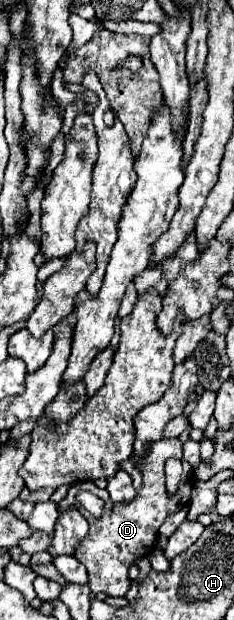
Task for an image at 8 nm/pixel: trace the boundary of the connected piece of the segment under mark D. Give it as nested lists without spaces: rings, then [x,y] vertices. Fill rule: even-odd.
[[[163,439],[163,441],[155,443],[151,447],[151,453],[147,453],[147,463],[139,463],[139,459],[133,459],[133,457],[131,457],[131,461],[137,467],[143,465],[141,467],[143,489],[137,493],[135,501],[117,505],[117,503],[111,503],[105,489],[99,489],[93,483],[75,483],[69,487],[67,497],[57,503],[57,507],[61,511],[65,511],[69,507],[77,507],[77,499],[75,499],[77,491],[91,491],[97,497],[105,499],[103,519],[95,519],[91,515],[87,517],[91,531],[89,531],[87,541],[83,541],[83,547],[79,547],[79,551],[75,551],[75,557],[89,571],[91,591],[93,593],[107,593],[109,597],[125,597],[127,595],[127,591],[131,587],[131,579],[129,579],[131,563],[139,559],[139,553],[141,553],[141,557],[145,557],[145,555],[149,555],[149,551],[153,551],[153,545],[157,541],[157,531],[163,525],[165,517],[179,511],[181,507],[185,507],[189,501],[189,495],[191,495],[191,489],[193,489],[193,469],[183,459],[183,447],[181,447],[181,441],[177,441],[177,439]],[[169,457],[179,457],[183,461],[183,467],[185,467],[179,489],[173,495],[169,495],[165,489],[165,461]]]

